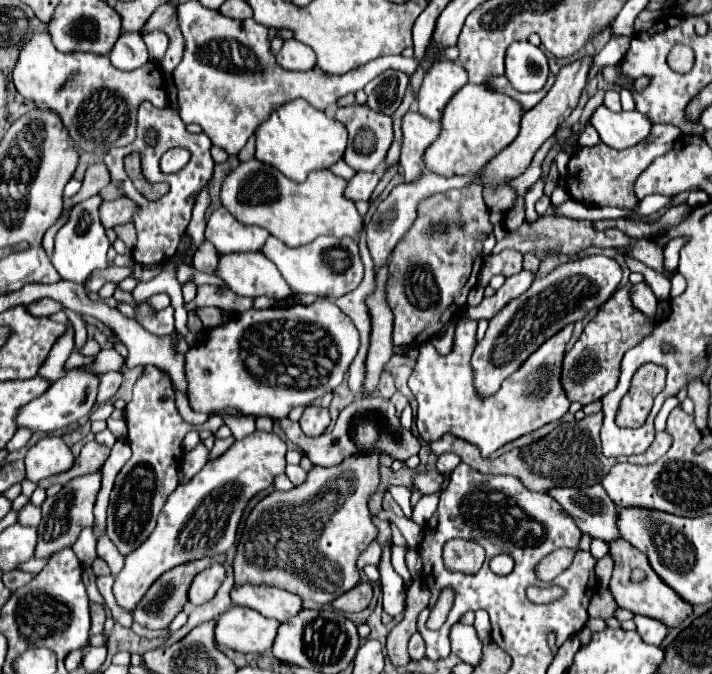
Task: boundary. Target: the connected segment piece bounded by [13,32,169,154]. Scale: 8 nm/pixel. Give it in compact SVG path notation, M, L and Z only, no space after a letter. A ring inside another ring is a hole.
M35 34L23 48L13 70L13 82L21 96L35 102L37 108L47 108L61 116L73 144L85 152L107 154L109 148L133 144L137 132L137 110L143 100L157 108L167 108L167 92L163 70L149 62L133 72L115 70L109 56L97 54L63 54L59 52L49 34Z

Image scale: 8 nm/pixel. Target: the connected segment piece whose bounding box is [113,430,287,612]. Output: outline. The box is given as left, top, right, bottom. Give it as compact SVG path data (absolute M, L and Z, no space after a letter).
M255 430L251 436L235 440L219 458L209 458L189 482L179 484L171 498L167 498L147 542L125 558L125 566L113 584L117 602L133 612L147 588L163 572L203 556L223 556L237 540L237 528L249 500L261 490L271 488L275 476L285 472L285 452L287 444L277 434Z

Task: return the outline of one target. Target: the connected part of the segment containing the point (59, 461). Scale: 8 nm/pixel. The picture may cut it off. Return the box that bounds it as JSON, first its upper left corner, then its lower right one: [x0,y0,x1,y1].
[25,436,73,482]

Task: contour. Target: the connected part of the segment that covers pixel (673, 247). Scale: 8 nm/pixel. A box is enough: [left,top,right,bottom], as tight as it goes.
[665,236,687,270]

